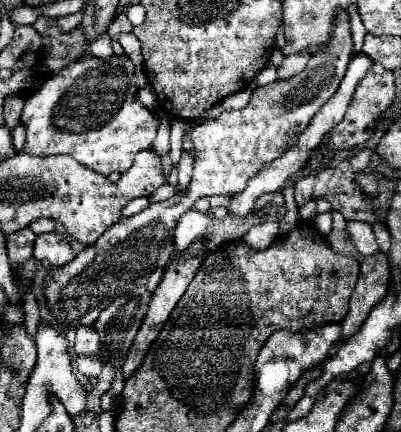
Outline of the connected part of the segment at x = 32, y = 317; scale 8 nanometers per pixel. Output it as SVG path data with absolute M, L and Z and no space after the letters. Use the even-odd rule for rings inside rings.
M28 291L24 307L26 307L26 321L24 321L24 325L26 325L28 333L30 333L30 337L34 337L36 331L38 331L38 315L40 315L40 311L38 311L38 303L36 303L36 297L34 297L32 291Z

